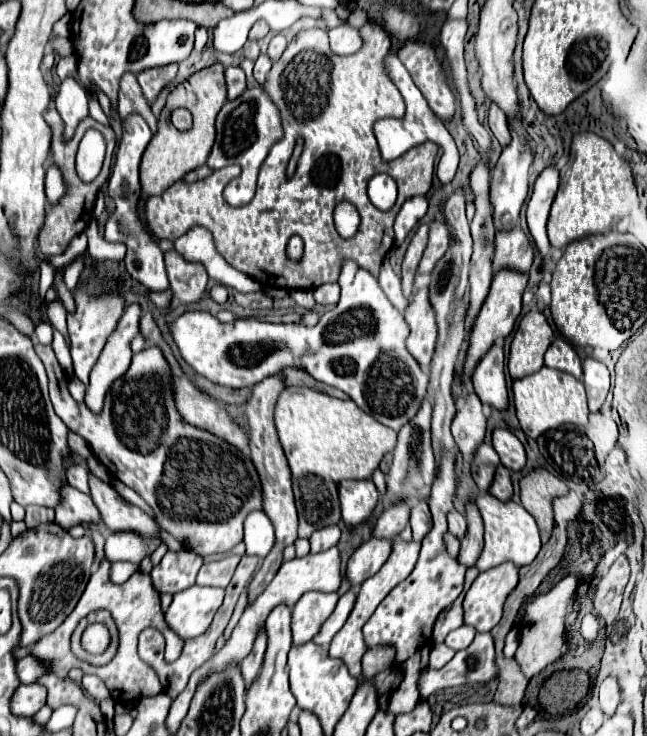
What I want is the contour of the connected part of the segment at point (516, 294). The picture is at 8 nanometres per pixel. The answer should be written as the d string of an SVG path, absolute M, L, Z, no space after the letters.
M501 269L491 283L491 291L487 297L487 303L483 303L483 311L479 311L479 319L475 321L475 327L471 331L469 337L469 353L465 357L465 381L469 377L469 373L473 371L477 359L481 359L485 355L485 351L493 345L493 341L497 337L507 337L513 331L515 319L521 313L521 295L527 287L529 275L521 273L521 271L513 271L513 269Z

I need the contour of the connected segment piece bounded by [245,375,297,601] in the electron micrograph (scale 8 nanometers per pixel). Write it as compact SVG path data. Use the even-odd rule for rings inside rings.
M275 375L271 379L263 379L261 383L253 385L253 393L249 403L245 405L245 413L247 413L247 421L249 421L249 429L251 429L251 459L261 475L261 483L263 483L263 495L265 495L265 503L263 509L267 513L267 517L271 519L273 527L275 527L275 547L271 549L271 553L263 559L261 569L255 573L253 581L249 583L249 601L253 601L265 587L267 583L271 583L271 579L275 577L275 571L279 569L279 565L283 563L281 551L287 545L293 545L297 541L297 507L295 507L295 497L293 497L293 485L291 485L291 469L285 457L285 451L279 443L277 437L277 429L275 429L275 421L273 421L273 411L275 411L275 403L279 393L283 391L283 381L281 375Z

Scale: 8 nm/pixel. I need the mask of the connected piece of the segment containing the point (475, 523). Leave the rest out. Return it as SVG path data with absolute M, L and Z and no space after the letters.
M473 503L467 505L467 525L469 525L469 531L461 539L461 549L459 549L459 555L457 555L457 563L465 565L469 569L477 563L477 559L483 551L483 521L481 521L479 509Z

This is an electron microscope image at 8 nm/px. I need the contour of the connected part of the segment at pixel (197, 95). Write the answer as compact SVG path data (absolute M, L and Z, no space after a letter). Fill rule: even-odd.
M215 63L207 69L197 71L195 75L191 75L187 81L183 81L181 85L177 85L169 93L167 105L161 111L159 129L153 135L151 143L147 145L147 151L145 151L143 161L141 161L141 189L147 195L163 193L175 181L183 179L189 171L193 171L193 169L207 163L207 157L209 157L213 141L215 141L215 117L221 111L221 107L227 103L223 71L225 71L225 67L221 63ZM177 107L187 107L191 111L193 127L189 131L179 131L169 121L171 111L177 109Z

